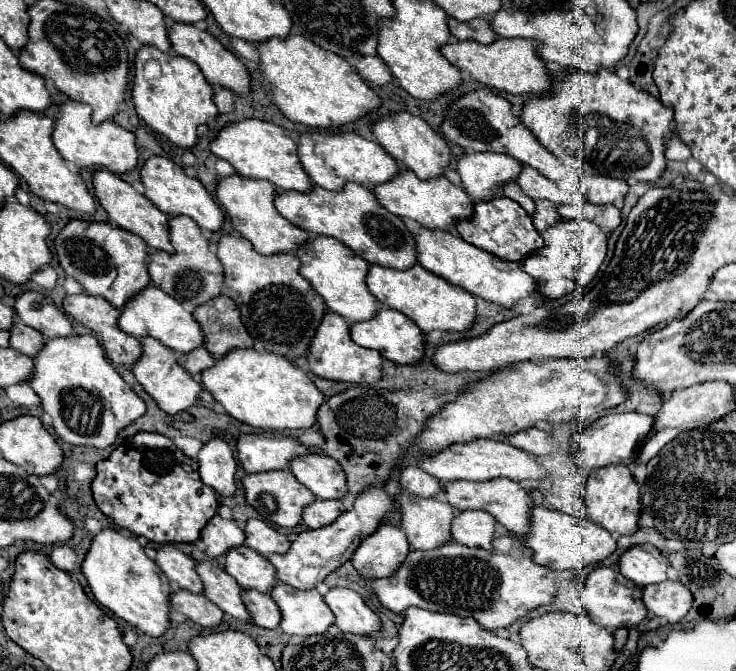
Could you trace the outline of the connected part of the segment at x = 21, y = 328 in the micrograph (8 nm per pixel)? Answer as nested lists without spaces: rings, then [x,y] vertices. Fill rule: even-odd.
[[[22,321],[12,323],[10,327],[10,347],[12,349],[28,357],[34,357],[42,349],[42,345],[44,345],[44,337],[36,329],[24,325]]]

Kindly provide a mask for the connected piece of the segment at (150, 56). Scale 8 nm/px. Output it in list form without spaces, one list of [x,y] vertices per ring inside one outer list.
[[[142,45],[136,53],[132,75],[132,101],[138,117],[178,147],[192,147],[198,137],[196,127],[218,113],[212,101],[212,87],[204,79],[196,63],[174,53],[162,53],[152,45]]]

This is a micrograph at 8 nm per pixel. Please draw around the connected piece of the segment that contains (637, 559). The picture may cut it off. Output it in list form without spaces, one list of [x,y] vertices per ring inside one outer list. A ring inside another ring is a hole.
[[[640,543],[622,553],[618,569],[626,579],[634,581],[640,587],[646,587],[652,583],[662,583],[666,579],[668,563],[654,545]]]

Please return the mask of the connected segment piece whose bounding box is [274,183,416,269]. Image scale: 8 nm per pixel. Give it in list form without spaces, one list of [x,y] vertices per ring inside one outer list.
[[[348,183],[344,191],[324,191],[316,185],[308,193],[278,189],[274,207],[282,217],[308,233],[336,237],[368,263],[380,263],[392,269],[410,269],[416,265],[412,233],[406,229],[400,217],[388,213],[378,203],[370,189],[360,187],[358,183]]]

